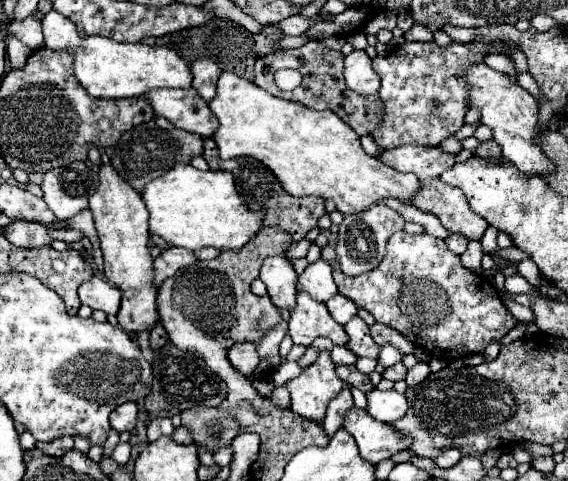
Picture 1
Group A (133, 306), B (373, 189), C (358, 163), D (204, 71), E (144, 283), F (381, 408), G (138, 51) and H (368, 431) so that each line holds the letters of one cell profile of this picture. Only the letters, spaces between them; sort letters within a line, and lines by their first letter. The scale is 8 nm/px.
A E
B C
D
F
G
H

